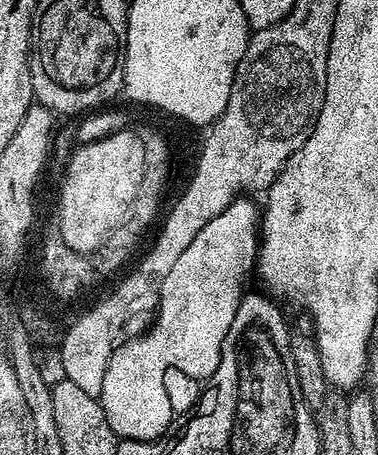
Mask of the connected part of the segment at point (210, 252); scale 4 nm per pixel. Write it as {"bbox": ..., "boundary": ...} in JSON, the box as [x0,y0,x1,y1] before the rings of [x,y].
{"bbox":[100,197,260,439],"boundary":[[[250,197],[235,199],[232,205],[228,205],[228,209],[224,209],[224,213],[212,217],[212,221],[208,221],[208,225],[204,225],[204,229],[196,233],[192,245],[188,245],[188,249],[180,253],[180,258],[176,265],[172,265],[168,277],[161,281],[157,292],[158,320],[155,321],[154,328],[143,339],[134,339],[126,344],[123,342],[110,358],[100,402],[118,437],[160,439],[171,430],[174,407],[170,404],[170,391],[166,388],[166,370],[169,367],[183,371],[190,379],[202,379],[201,381],[209,380],[210,375],[216,373],[224,337],[232,325],[232,317],[236,317],[236,309],[244,294],[242,286],[246,283],[246,274],[255,270],[258,258],[260,207],[252,200]]]}

